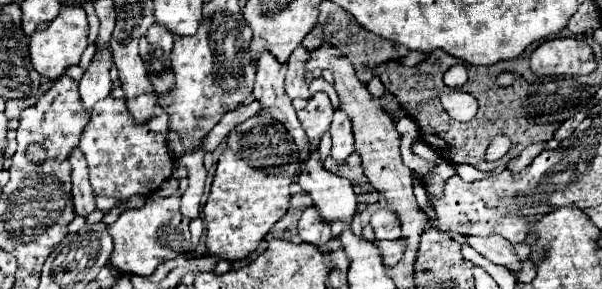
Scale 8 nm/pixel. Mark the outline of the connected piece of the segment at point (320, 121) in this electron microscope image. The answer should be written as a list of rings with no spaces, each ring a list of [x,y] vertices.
[[[316,93],[304,109],[298,111],[298,119],[302,129],[310,139],[310,151],[314,151],[320,143],[320,137],[330,129],[330,121],[334,115],[334,107],[326,93]]]

